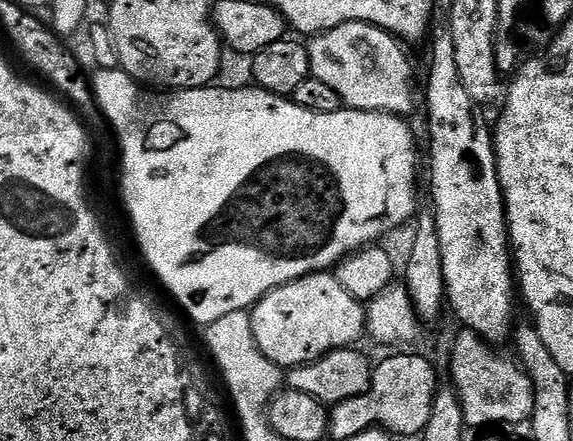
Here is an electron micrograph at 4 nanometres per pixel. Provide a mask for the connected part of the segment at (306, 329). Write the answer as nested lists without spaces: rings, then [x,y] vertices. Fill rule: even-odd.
[[[332,271],[316,272],[298,280],[289,280],[283,286],[271,290],[258,304],[254,304],[249,312],[249,321],[253,337],[257,343],[258,353],[265,356],[282,370],[298,368],[304,364],[315,362],[329,352],[356,345],[357,339],[367,332],[367,308],[360,300],[356,300],[343,286],[339,286],[336,275]]]

